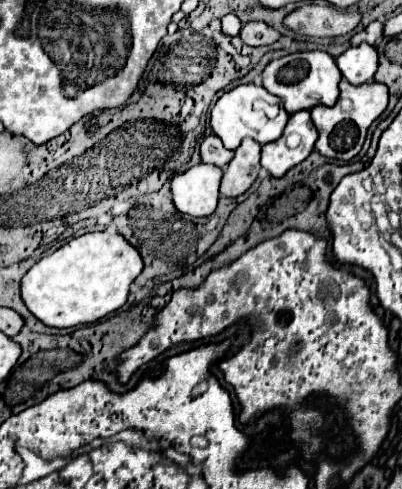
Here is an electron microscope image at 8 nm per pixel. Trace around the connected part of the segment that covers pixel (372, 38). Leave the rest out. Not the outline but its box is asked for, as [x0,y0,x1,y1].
[352,21,384,45]

